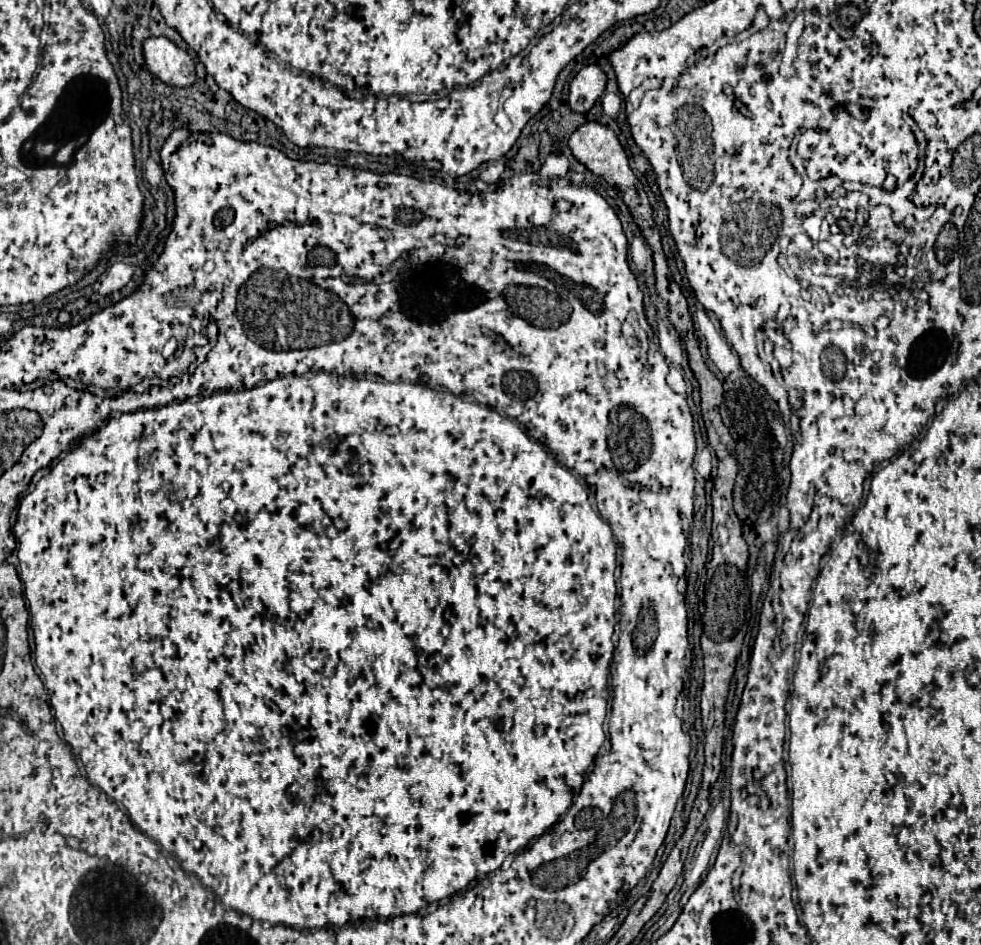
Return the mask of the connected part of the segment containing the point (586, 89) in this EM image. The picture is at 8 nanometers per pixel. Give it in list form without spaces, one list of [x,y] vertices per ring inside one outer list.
[[[596,64],[584,66],[570,84],[568,102],[572,110],[588,112],[594,106],[594,102],[604,94],[606,82],[608,82],[608,76],[600,66]]]

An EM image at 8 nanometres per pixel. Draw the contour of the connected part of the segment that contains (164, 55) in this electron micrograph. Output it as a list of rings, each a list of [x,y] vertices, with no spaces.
[[[154,36],[144,42],[144,60],[148,70],[170,86],[192,86],[196,72],[194,60],[166,36]]]

